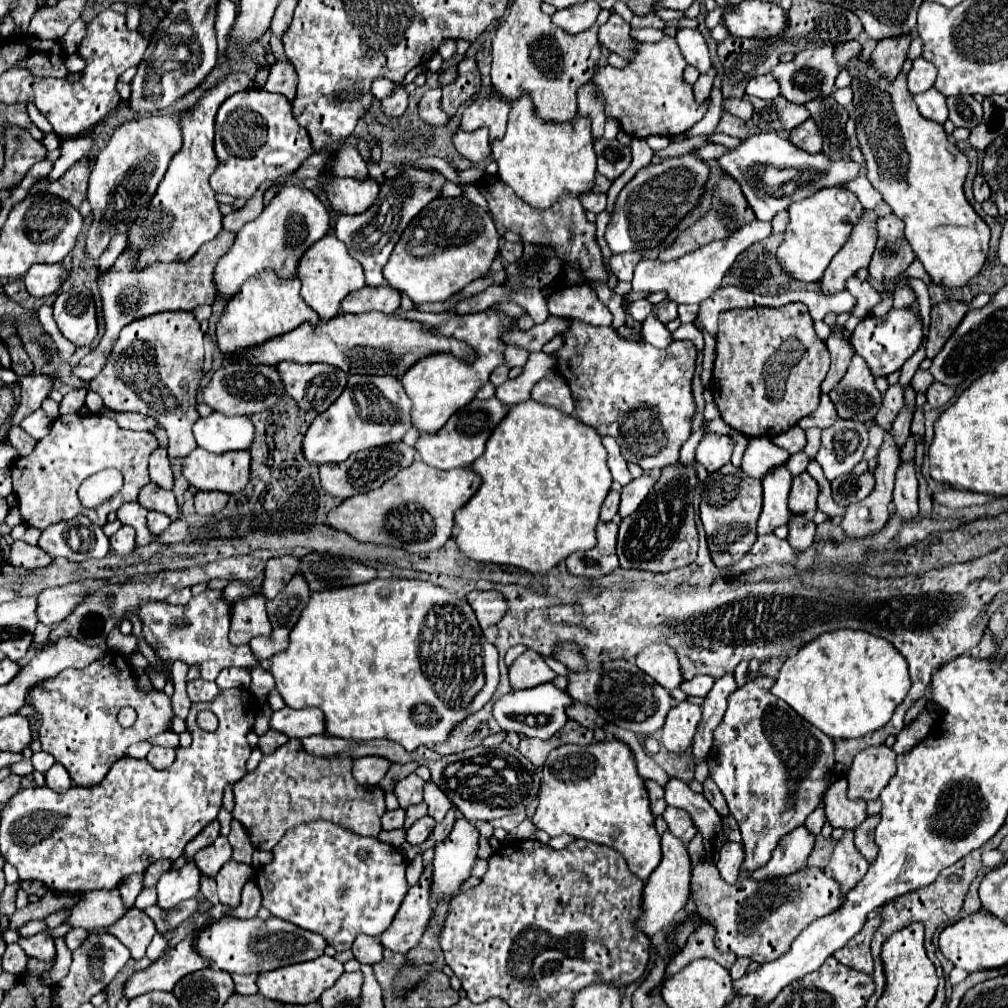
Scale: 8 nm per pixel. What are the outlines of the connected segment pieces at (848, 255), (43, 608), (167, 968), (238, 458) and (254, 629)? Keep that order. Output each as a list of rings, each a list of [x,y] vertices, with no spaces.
[[[874,210],[862,214],[858,226],[854,226],[850,240],[842,246],[842,252],[838,252],[838,256],[834,256],[834,260],[828,264],[820,282],[822,294],[844,292],[846,280],[850,276],[856,276],[860,268],[868,268],[876,246],[876,220],[878,214]]]
[[[86,580],[86,582],[72,582],[56,588],[46,588],[38,596],[38,620],[42,624],[58,624],[78,606],[78,600],[86,592],[94,592],[102,580]]]
[[[208,918],[194,934],[188,934],[172,950],[166,950],[166,954],[160,956],[156,962],[152,962],[146,970],[132,974],[130,980],[126,982],[124,996],[136,998],[152,990],[172,992],[172,988],[182,976],[190,972],[198,972],[202,968],[210,968],[212,962],[206,960],[202,954],[198,954],[198,950],[194,948],[194,938],[202,928],[208,928],[212,922],[218,922],[218,920]]]
[[[202,448],[192,450],[184,460],[182,460],[182,476],[188,480],[190,486],[202,492],[218,490],[226,494],[238,494],[246,488],[250,482],[250,452],[224,452],[224,454],[212,454]]]
[[[256,594],[246,600],[238,600],[232,608],[230,624],[230,642],[232,644],[250,644],[256,636],[270,636],[272,626],[266,614],[266,598]]]

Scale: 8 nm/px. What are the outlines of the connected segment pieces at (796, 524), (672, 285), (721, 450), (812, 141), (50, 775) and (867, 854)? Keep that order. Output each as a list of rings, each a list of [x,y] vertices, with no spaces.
[[[792,516],[790,518],[790,534],[788,534],[788,542],[794,544],[794,548],[798,552],[806,550],[812,546],[814,542],[814,534],[816,534],[816,524],[812,520],[808,520],[806,516]]]
[[[754,220],[728,236],[726,240],[716,240],[712,244],[706,244],[678,260],[672,262],[660,262],[660,260],[642,260],[634,270],[632,290],[634,292],[666,292],[668,300],[676,304],[700,304],[704,302],[714,290],[720,288],[720,282],[732,262],[738,254],[742,254],[746,248],[750,248],[754,242],[760,242],[772,234],[772,224]]]
[[[704,432],[698,448],[696,448],[696,460],[706,466],[708,472],[714,472],[730,462],[734,442],[730,436]]]
[[[808,118],[804,124],[800,124],[798,128],[794,128],[790,132],[790,142],[794,142],[794,146],[814,154],[814,152],[820,152],[820,148],[822,148],[822,132],[814,124],[814,120]]]
[[[54,764],[44,776],[46,776],[46,786],[52,788],[54,792],[66,792],[72,786],[72,780],[62,764]]]
[[[880,814],[868,816],[856,830],[854,830],[854,834],[856,834],[856,848],[860,850],[860,854],[868,860],[868,862],[872,862],[874,858],[876,858],[876,854],[878,854],[878,844],[874,842],[874,828],[878,826],[880,822]]]

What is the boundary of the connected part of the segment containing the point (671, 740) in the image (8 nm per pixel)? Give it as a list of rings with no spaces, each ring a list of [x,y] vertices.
[[[680,702],[666,716],[666,724],[662,728],[662,744],[670,752],[684,752],[690,748],[696,726],[702,718],[702,706]]]

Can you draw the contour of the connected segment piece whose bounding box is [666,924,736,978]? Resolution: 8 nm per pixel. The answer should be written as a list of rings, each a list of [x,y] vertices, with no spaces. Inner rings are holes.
[[[702,924],[698,930],[694,930],[690,936],[688,936],[688,942],[686,946],[670,960],[668,968],[666,968],[666,978],[674,976],[676,972],[680,972],[686,964],[690,964],[692,960],[698,960],[698,958],[712,958],[716,960],[720,966],[724,966],[726,970],[732,968],[732,964],[736,962],[736,956],[734,954],[726,954],[726,952],[720,952],[716,946],[714,946],[714,928],[708,926],[708,924]]]

